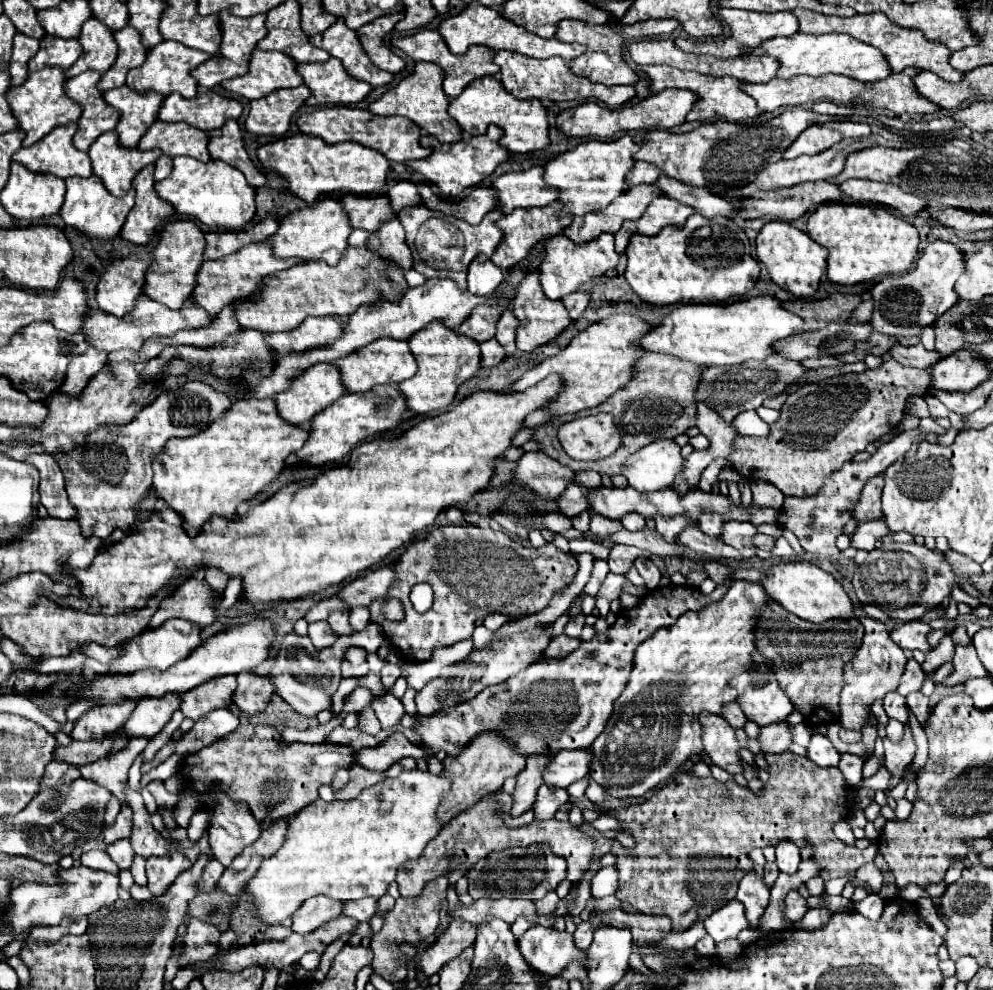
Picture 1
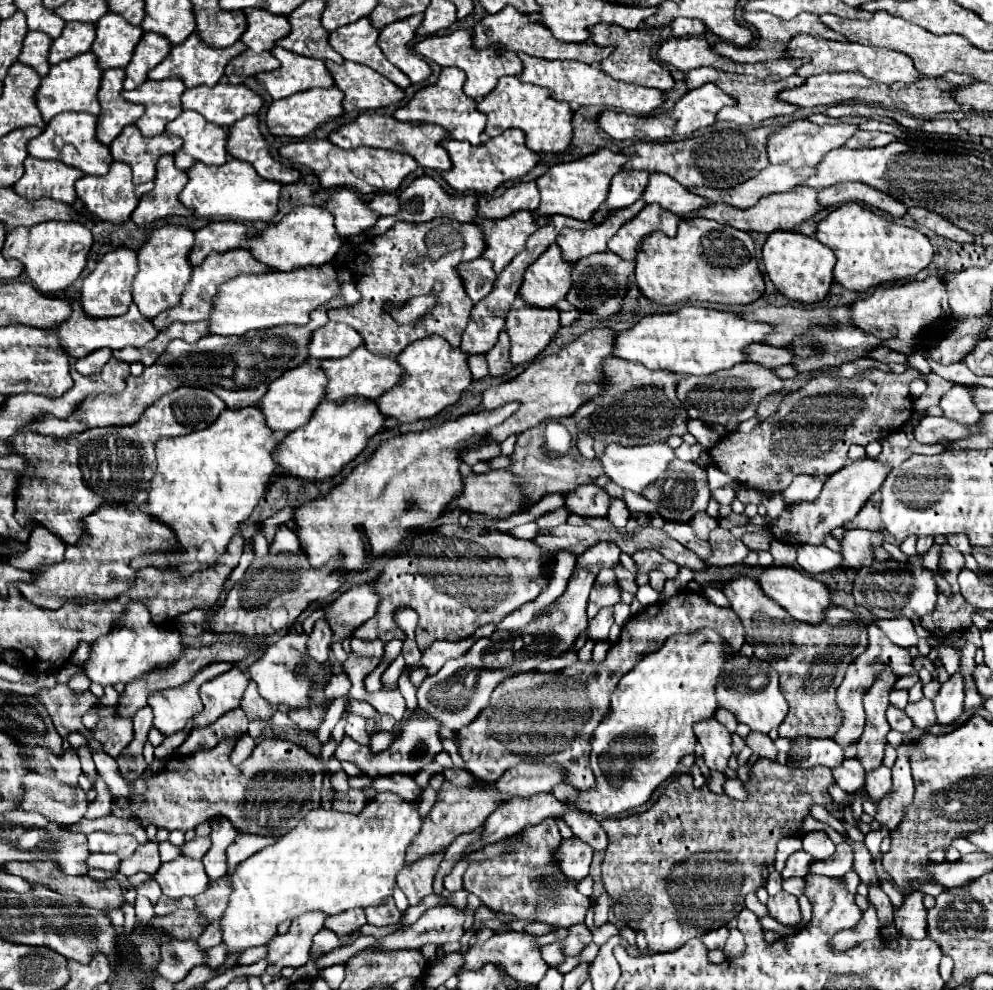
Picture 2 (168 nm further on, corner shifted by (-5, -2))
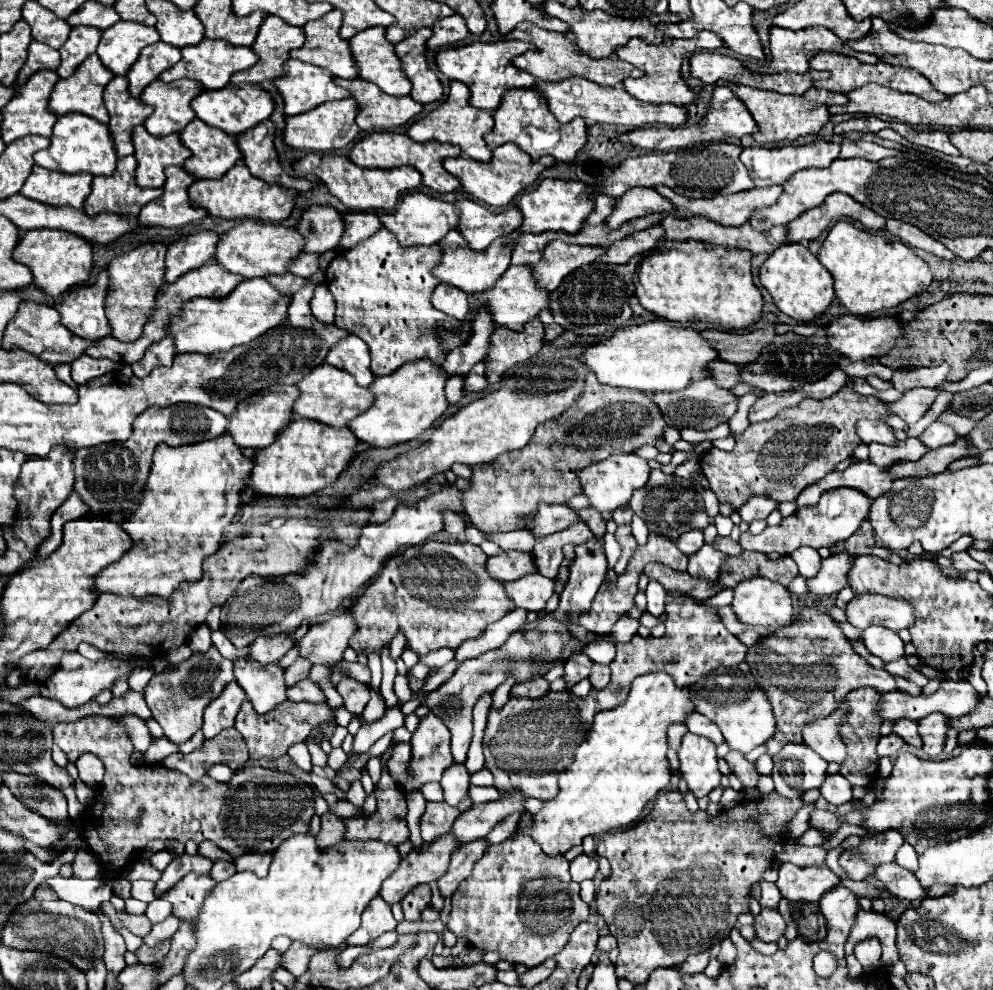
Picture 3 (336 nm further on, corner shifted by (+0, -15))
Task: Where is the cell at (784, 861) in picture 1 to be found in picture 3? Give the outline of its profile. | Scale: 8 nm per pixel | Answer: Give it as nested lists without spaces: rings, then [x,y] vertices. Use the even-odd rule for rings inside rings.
[[[781,864],[777,886],[787,900],[821,900],[821,896],[835,886],[839,878],[827,866],[799,868],[795,864]]]

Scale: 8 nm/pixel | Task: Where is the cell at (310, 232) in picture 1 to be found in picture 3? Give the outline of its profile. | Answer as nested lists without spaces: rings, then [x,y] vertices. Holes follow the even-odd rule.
[[[239,220],[229,232],[219,236],[215,262],[231,274],[241,274],[243,278],[263,278],[267,274],[287,272],[287,264],[303,252],[303,238],[295,228],[281,224],[267,224],[257,220]]]

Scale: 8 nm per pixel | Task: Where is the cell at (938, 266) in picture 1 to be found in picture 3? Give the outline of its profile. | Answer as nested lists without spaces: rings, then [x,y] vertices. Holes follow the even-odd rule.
[[[839,316],[835,318],[833,322],[827,324],[827,340],[829,340],[829,346],[849,358],[849,360],[865,360],[865,358],[875,358],[875,356],[881,356],[881,354],[887,354],[893,346],[895,346],[895,340],[897,336],[903,334],[903,326],[901,322],[895,318],[895,316],[887,316],[887,318],[859,318],[859,316]]]

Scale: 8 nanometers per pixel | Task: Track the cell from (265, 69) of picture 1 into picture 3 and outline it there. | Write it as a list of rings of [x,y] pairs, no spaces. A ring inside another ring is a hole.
[[[287,60],[285,72],[285,76],[275,80],[275,86],[283,94],[287,116],[303,114],[317,108],[319,104],[351,96],[333,82],[333,74],[325,68],[299,60]]]

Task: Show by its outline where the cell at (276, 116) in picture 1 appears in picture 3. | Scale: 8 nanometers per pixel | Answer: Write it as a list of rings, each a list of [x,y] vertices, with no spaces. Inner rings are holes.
[[[353,98],[347,100],[333,100],[329,104],[321,104],[313,108],[313,112],[305,112],[301,116],[287,116],[287,126],[283,140],[287,146],[297,150],[343,150],[349,142],[357,138],[361,132],[355,118],[357,118],[357,102]]]

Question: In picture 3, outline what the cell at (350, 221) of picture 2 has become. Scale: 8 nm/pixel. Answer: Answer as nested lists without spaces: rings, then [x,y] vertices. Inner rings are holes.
[[[313,204],[303,212],[297,230],[305,238],[303,252],[321,254],[327,250],[335,250],[339,246],[343,220],[341,214],[335,212],[331,206]]]

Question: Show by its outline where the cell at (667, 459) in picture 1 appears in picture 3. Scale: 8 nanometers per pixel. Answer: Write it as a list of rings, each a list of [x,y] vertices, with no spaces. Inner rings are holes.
[[[621,454],[621,456],[611,456],[609,460],[591,464],[587,468],[581,468],[575,474],[577,474],[579,482],[581,482],[583,494],[591,502],[591,508],[595,508],[597,512],[613,512],[619,506],[629,502],[633,490],[643,488],[647,484],[651,468],[647,466],[647,460],[643,460],[643,458],[635,456],[635,454]]]

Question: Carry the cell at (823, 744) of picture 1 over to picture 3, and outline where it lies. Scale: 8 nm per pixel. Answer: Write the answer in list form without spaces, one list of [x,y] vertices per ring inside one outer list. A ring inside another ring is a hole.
[[[787,744],[783,746],[783,750],[779,754],[773,756],[773,762],[775,762],[775,768],[773,768],[773,778],[777,780],[777,792],[779,794],[785,794],[785,796],[799,796],[799,790],[797,790],[797,784],[789,784],[785,782],[783,778],[785,776],[801,776],[801,794],[805,790],[811,790],[811,788],[821,788],[825,776],[827,776],[827,762],[817,754],[813,752],[809,746],[805,744]]]

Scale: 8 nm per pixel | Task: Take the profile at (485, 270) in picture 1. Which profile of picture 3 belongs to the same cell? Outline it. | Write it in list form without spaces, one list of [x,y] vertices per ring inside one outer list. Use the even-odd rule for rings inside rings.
[[[439,284],[433,290],[431,304],[455,320],[461,320],[461,316],[469,312],[469,300],[465,300],[465,294],[459,292],[459,288],[451,288],[449,284]]]

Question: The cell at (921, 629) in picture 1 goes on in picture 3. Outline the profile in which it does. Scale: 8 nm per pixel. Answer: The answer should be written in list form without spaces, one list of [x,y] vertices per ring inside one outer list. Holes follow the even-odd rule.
[[[869,626],[863,632],[863,644],[873,656],[879,656],[883,662],[893,662],[903,656],[903,640],[897,632],[881,626]]]

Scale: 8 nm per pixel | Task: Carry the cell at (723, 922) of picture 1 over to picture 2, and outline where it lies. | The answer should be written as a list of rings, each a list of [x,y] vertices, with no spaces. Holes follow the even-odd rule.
[[[722,925],[714,931],[706,931],[706,935],[702,935],[702,941],[706,943],[708,949],[724,949],[728,935],[730,935],[730,927]]]

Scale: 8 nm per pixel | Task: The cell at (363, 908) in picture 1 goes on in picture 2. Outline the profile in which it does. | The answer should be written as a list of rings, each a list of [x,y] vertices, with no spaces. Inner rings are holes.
[[[352,909],[352,911],[344,911],[344,913],[338,913],[338,915],[330,915],[326,919],[326,929],[332,929],[336,935],[340,933],[350,933],[358,927],[366,925],[366,913],[364,909]]]

